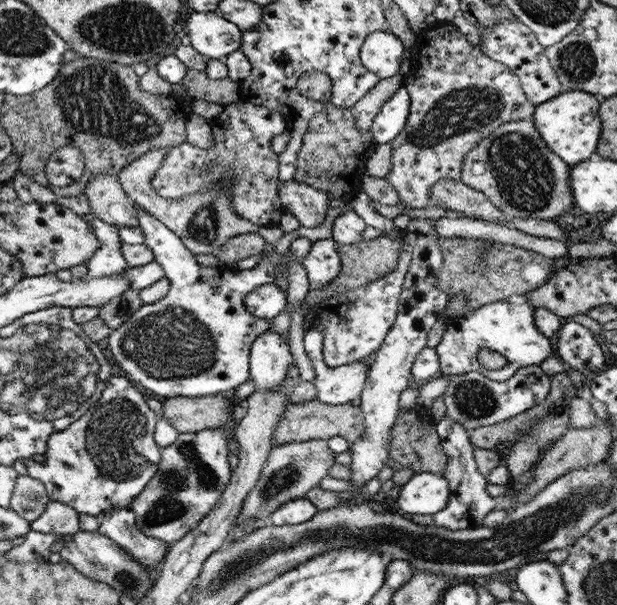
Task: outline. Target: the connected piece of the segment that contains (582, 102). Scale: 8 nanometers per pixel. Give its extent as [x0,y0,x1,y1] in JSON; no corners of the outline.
[531,90,601,165]

